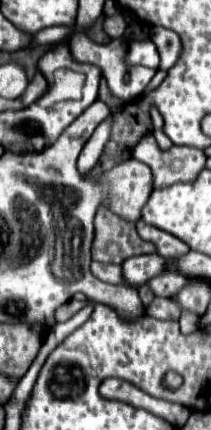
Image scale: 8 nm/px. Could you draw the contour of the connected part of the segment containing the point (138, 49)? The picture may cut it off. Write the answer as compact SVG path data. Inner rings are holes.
M143 38L143 40L129 42L129 50L125 54L125 62L129 66L147 66L147 68L157 70L161 58L159 58L157 46L151 42L151 38Z

